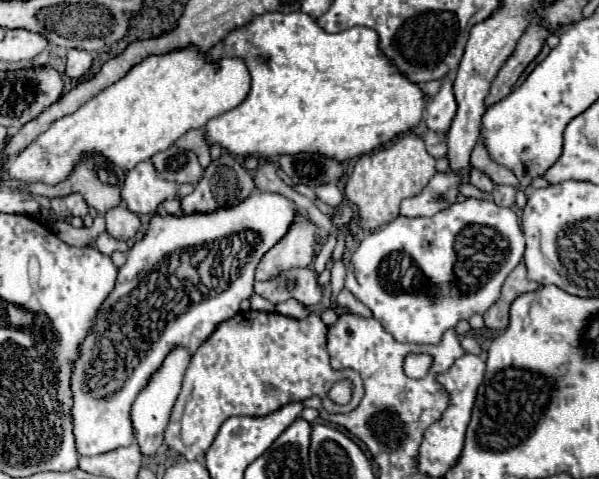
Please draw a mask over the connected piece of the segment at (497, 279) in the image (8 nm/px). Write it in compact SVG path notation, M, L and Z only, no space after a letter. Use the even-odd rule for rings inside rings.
M464 199L434 217L398 217L382 229L370 233L354 251L350 263L360 287L378 301L372 313L386 323L386 331L402 343L438 343L446 329L452 329L460 319L486 313L500 295L500 287L508 273L524 255L524 235L518 227L518 217L510 207L500 207L490 199ZM456 237L458 237L458 271L456 271ZM414 269L420 273L420 285L414 287Z

